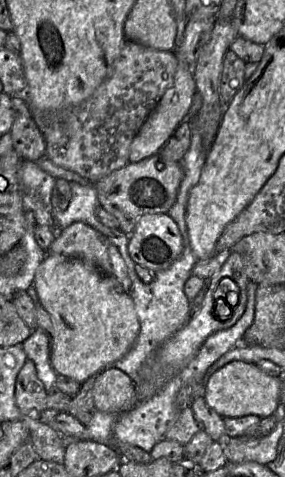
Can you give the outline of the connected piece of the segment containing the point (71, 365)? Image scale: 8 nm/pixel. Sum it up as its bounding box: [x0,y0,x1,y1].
[33,252,140,384]

